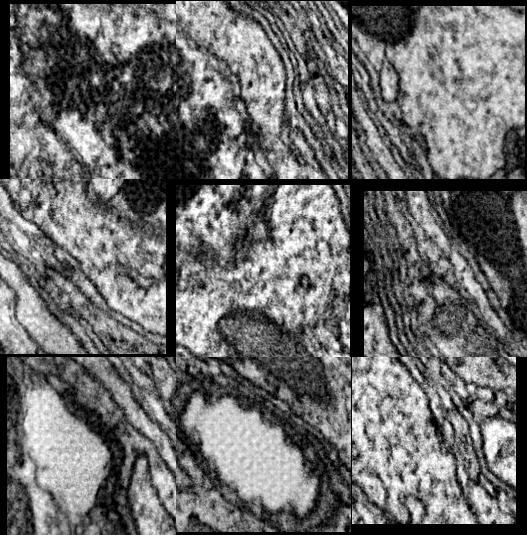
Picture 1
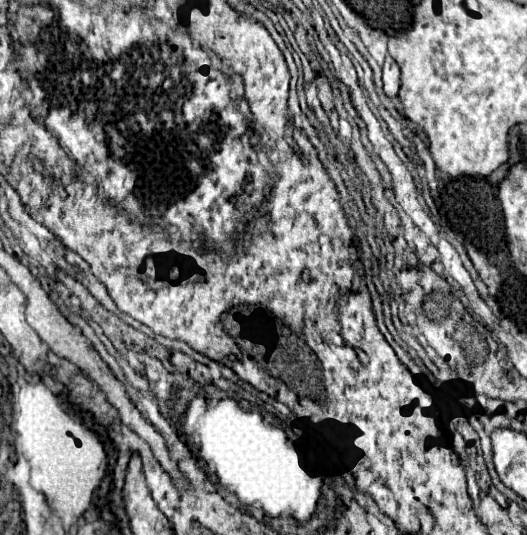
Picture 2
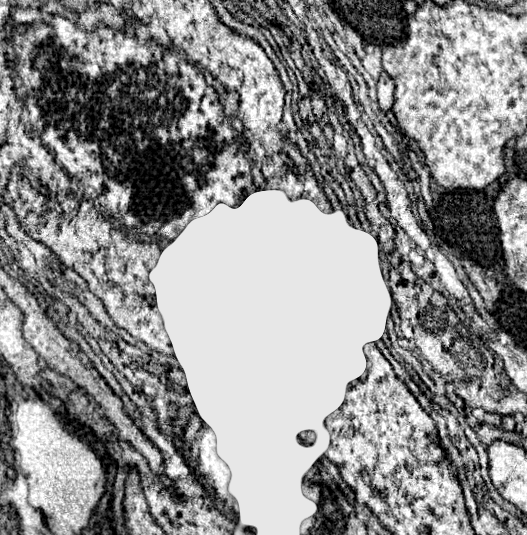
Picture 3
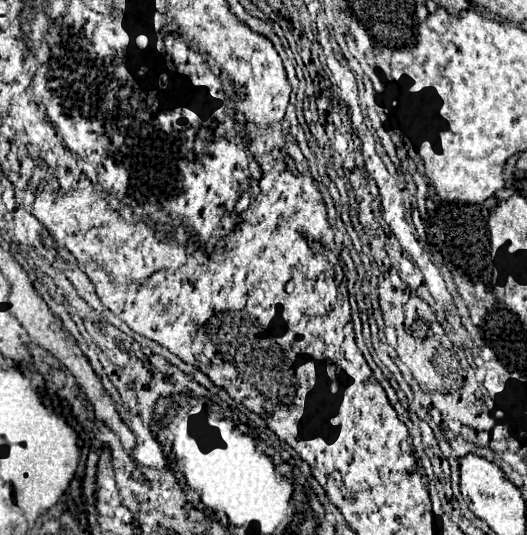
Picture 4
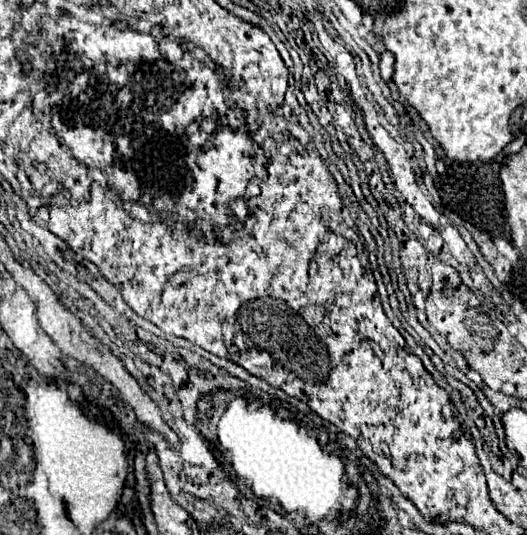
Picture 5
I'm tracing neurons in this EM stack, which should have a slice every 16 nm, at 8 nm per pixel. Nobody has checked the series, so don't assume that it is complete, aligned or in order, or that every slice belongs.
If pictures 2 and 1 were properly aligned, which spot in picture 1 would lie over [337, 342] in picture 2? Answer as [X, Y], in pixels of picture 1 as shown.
[336, 348]

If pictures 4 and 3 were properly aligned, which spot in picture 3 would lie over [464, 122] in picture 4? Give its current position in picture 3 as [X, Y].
[460, 110]

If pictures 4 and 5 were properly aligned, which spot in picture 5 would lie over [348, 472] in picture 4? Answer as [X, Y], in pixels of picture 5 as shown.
[395, 443]

